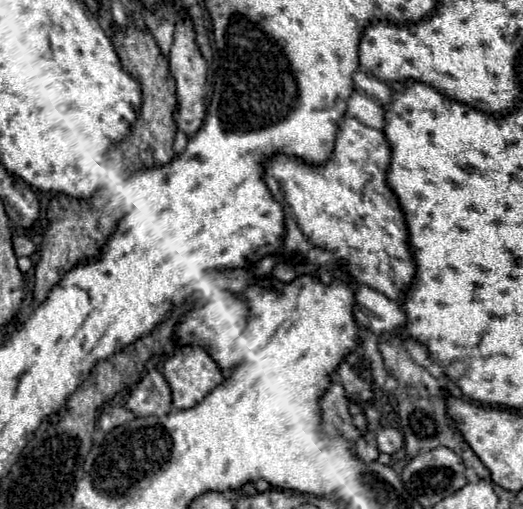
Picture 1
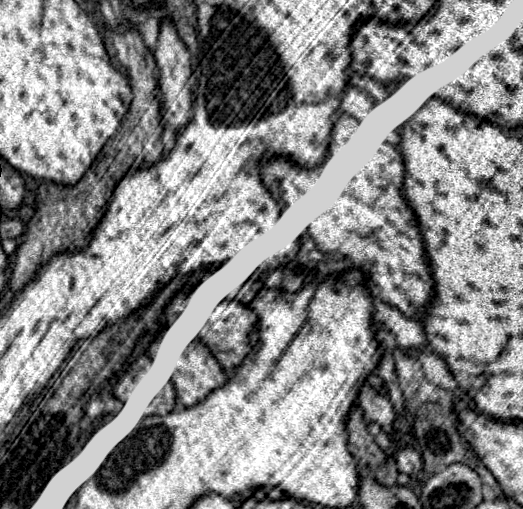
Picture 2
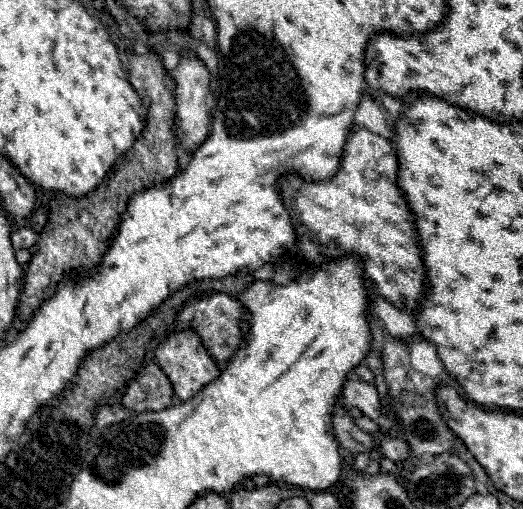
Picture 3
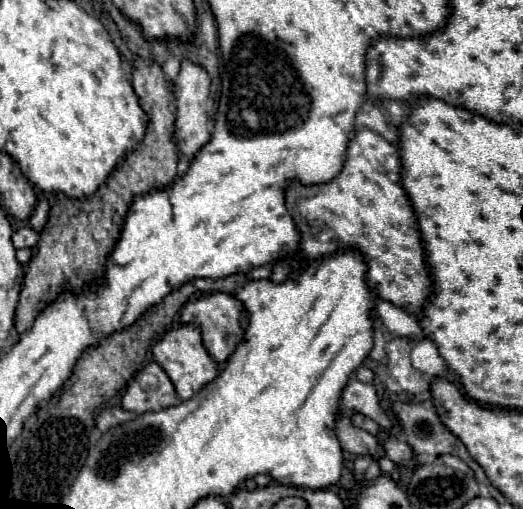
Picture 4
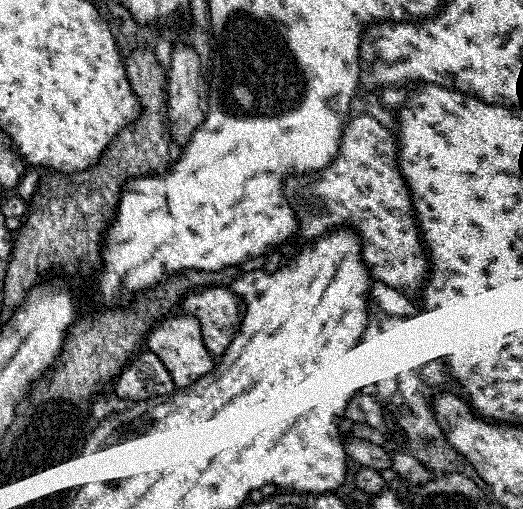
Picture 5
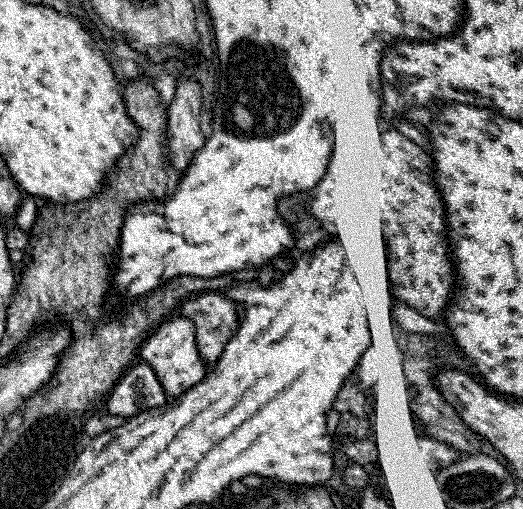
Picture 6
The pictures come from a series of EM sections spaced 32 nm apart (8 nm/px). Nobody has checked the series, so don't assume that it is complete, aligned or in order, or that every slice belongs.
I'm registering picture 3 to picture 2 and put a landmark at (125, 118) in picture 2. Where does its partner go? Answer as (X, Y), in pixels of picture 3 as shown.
(140, 131)

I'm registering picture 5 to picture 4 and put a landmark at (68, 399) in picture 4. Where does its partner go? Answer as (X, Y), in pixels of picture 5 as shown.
(61, 382)

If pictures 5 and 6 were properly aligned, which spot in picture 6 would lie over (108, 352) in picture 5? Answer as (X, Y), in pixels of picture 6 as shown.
(103, 370)

